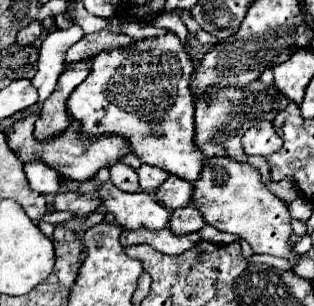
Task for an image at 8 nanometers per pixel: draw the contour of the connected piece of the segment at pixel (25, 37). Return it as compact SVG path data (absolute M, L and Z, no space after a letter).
M35 20L35 22L31 22L29 26L25 26L25 28L17 34L17 44L19 44L19 46L27 46L29 42L35 42L35 40L39 38L39 34L41 34L41 24Z

